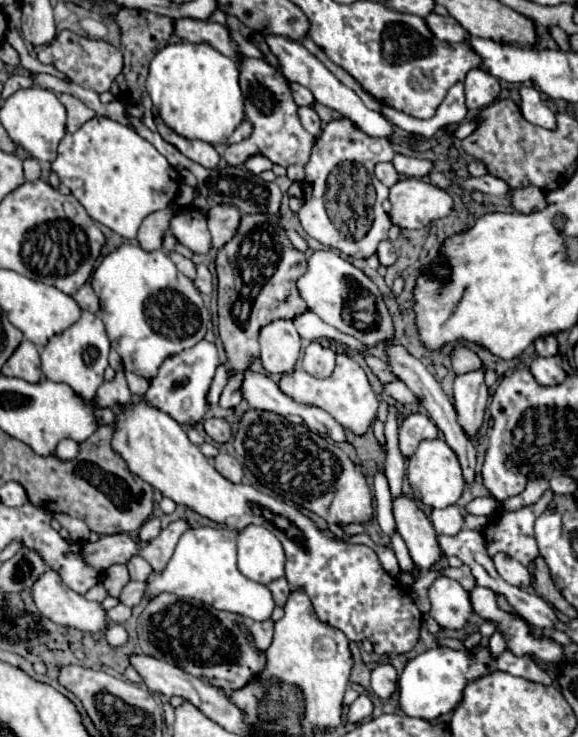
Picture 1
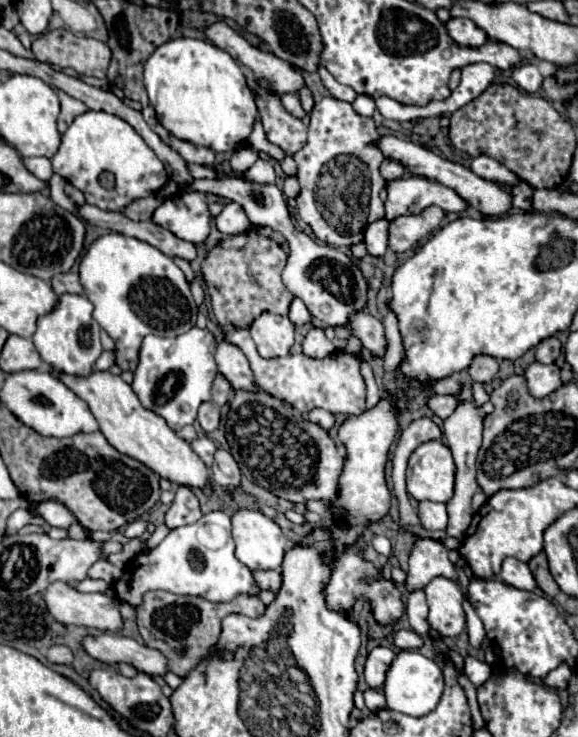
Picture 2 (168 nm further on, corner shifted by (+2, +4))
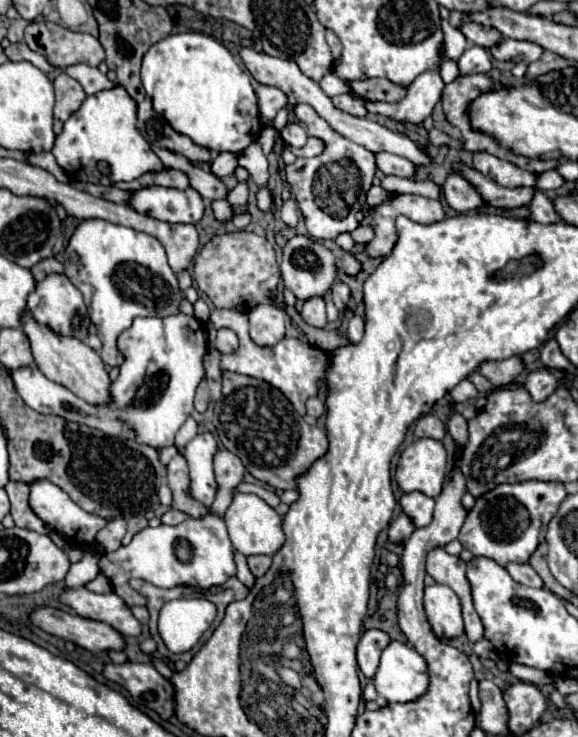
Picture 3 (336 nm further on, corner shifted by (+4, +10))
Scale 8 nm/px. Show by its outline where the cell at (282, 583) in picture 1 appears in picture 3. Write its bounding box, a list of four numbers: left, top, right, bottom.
[247,556,271,578]

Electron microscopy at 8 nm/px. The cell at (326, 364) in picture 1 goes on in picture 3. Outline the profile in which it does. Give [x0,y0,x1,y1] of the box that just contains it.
[301,298,327,328]

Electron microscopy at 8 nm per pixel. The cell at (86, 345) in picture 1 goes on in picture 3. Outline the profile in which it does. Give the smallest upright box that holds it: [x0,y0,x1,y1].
[27,274,91,340]

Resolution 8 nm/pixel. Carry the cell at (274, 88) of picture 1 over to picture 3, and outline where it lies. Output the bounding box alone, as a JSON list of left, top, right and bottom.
[281,122,307,146]

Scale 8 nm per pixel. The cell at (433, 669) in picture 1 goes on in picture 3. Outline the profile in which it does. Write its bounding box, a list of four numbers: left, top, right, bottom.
[373,640,429,702]

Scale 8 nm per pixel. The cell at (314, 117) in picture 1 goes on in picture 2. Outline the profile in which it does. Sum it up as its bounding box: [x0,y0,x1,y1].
[281,94,305,118]

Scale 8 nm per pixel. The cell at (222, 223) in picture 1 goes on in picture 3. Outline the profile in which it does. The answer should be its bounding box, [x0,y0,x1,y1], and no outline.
[227,182,249,216]

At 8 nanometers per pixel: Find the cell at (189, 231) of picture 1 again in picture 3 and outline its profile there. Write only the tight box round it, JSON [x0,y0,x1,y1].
[129,186,205,224]

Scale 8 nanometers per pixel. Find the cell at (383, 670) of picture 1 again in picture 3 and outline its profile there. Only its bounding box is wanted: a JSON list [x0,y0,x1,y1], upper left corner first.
[357,630,391,678]

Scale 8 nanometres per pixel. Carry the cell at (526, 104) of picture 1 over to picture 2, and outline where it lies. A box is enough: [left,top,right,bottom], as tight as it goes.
[513,64,543,94]

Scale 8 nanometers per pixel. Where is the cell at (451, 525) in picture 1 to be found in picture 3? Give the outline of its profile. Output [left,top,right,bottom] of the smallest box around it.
[401,492,435,528]

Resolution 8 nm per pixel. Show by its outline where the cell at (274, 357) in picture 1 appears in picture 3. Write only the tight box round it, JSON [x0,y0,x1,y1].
[249,304,285,346]

